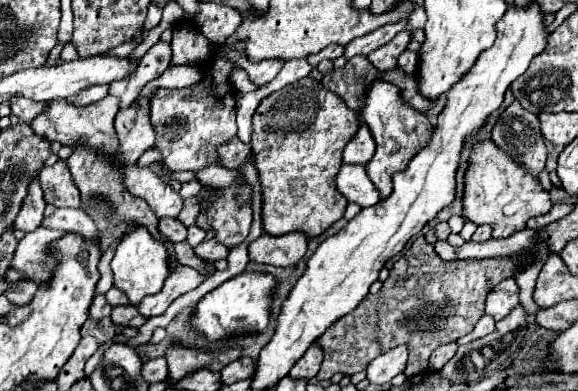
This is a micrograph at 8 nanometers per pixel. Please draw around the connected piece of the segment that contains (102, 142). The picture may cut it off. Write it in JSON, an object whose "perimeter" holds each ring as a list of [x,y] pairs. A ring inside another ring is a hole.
{"perimeter":[[[104,97],[102,101],[98,103],[92,103],[92,105],[86,105],[86,107],[76,107],[76,105],[70,105],[66,99],[52,99],[48,101],[46,105],[46,111],[42,111],[32,123],[30,127],[34,129],[36,135],[42,135],[50,141],[60,141],[62,145],[70,143],[88,143],[90,147],[102,147],[104,151],[112,153],[120,159],[118,155],[118,139],[116,139],[116,131],[114,131],[114,117],[118,113],[118,99],[114,97]]]}

